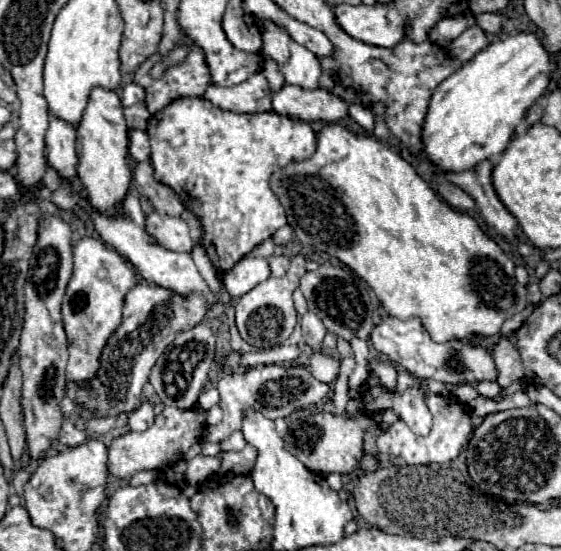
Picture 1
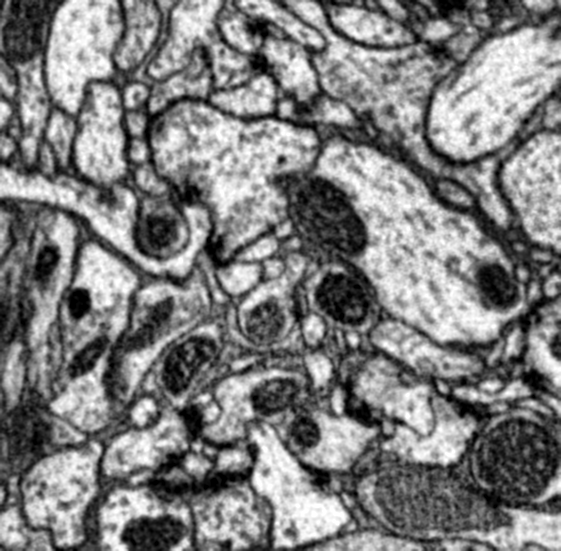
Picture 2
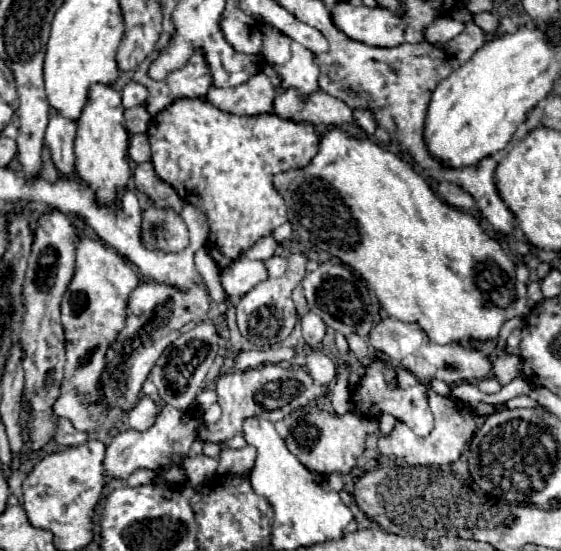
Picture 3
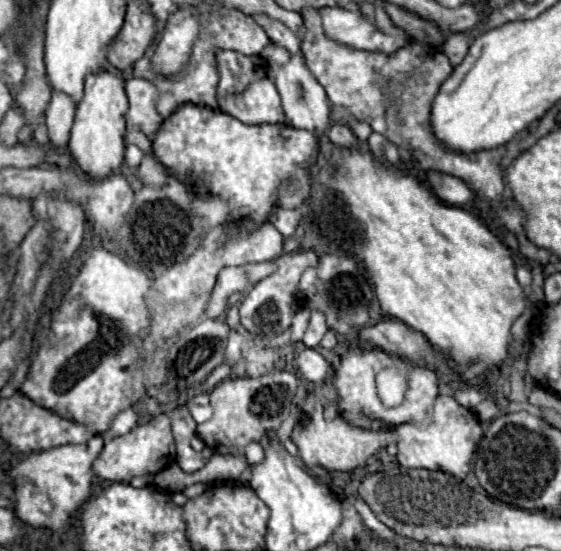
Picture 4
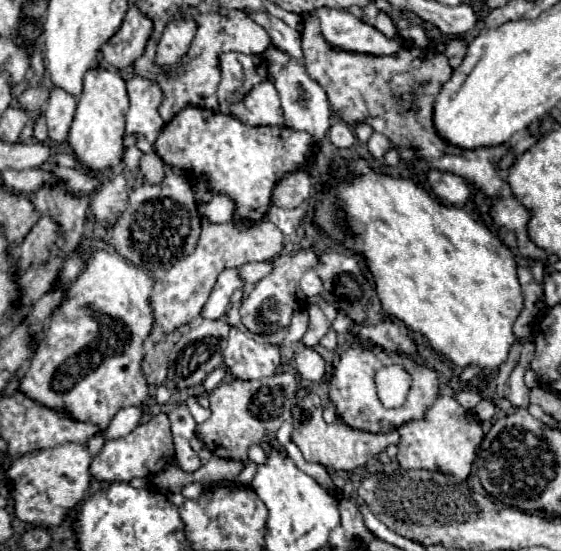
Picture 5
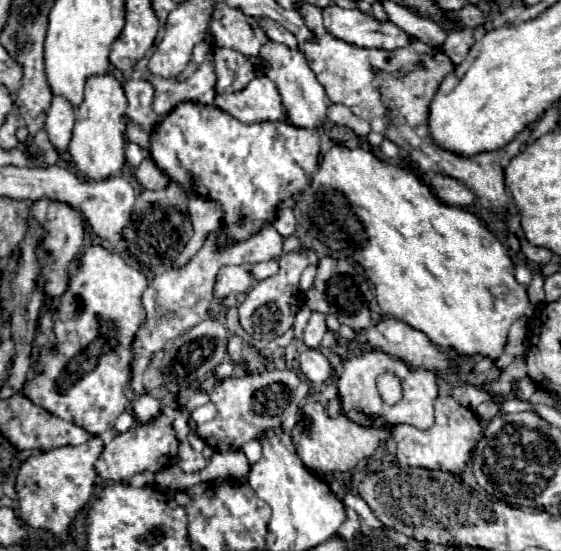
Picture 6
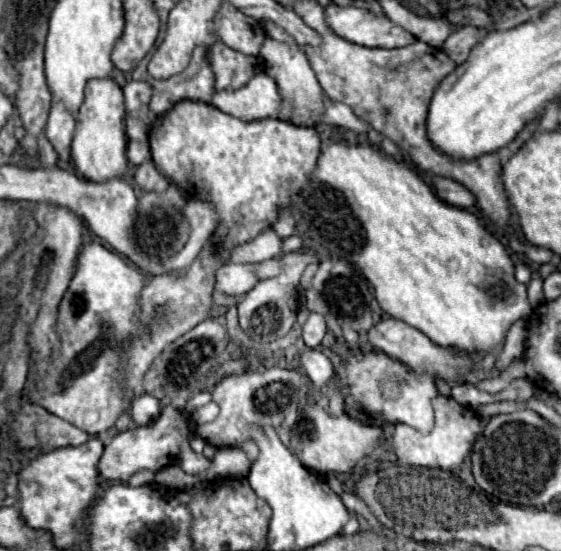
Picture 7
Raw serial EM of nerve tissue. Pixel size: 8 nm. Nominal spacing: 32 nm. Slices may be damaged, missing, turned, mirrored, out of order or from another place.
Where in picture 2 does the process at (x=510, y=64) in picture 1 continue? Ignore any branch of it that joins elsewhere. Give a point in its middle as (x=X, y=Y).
(x=476, y=112)

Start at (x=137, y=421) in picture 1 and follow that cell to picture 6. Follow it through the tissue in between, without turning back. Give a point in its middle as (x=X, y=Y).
(x=146, y=407)

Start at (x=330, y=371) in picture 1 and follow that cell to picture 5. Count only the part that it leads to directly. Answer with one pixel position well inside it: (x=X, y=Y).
(x=311, y=365)

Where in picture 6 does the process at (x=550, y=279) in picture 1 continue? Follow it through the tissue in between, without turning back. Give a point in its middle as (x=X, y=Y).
(x=556, y=285)

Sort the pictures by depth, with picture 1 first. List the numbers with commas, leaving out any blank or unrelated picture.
1, 3, 2, 7, 6, 4, 5

